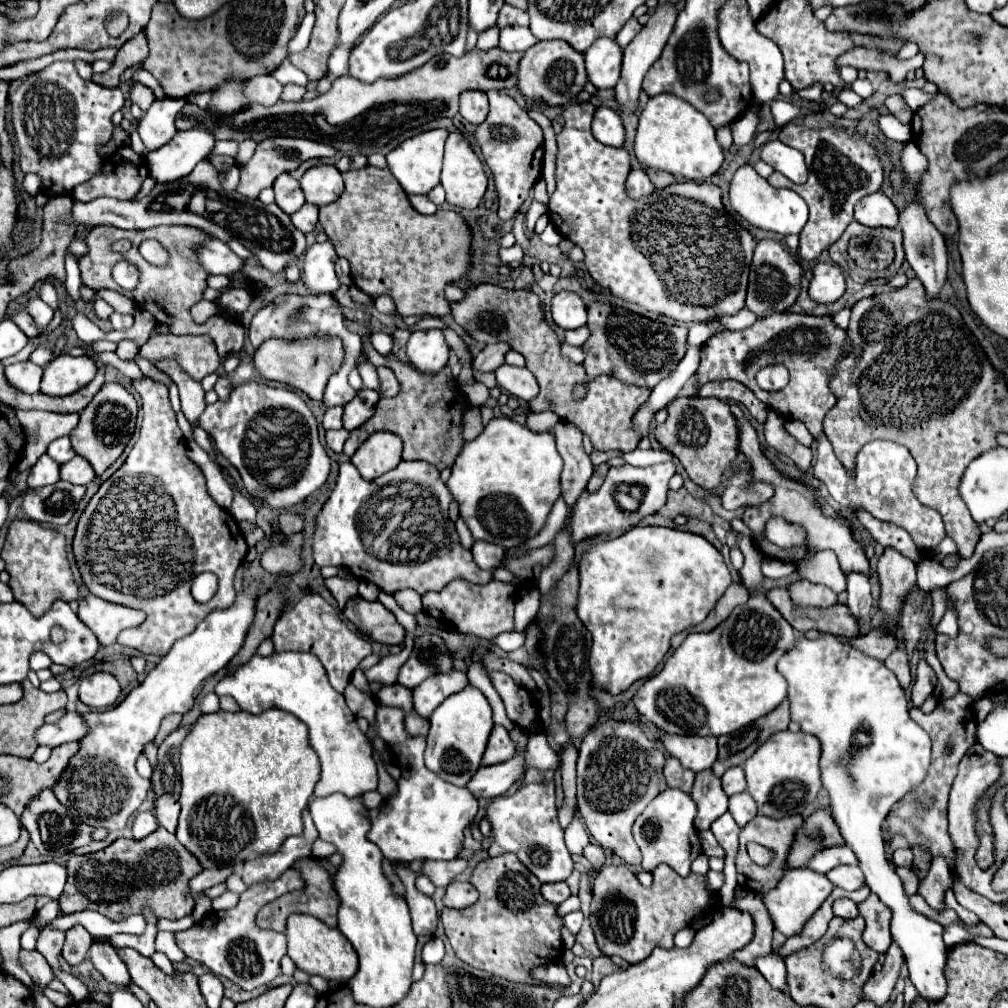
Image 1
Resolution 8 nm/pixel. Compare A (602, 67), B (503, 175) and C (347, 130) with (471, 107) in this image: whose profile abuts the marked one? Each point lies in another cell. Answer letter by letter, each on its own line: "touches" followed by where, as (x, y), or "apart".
A: apart
B: touches (488, 109)
C: touches (465, 91)

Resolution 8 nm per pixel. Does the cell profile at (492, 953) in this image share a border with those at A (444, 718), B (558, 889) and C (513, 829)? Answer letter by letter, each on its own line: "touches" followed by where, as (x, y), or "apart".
A: apart
B: touches (544, 896)
C: touches (520, 863)

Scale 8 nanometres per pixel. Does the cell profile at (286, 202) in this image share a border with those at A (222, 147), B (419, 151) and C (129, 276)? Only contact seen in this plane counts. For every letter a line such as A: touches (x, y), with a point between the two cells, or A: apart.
A: apart
B: apart
C: apart

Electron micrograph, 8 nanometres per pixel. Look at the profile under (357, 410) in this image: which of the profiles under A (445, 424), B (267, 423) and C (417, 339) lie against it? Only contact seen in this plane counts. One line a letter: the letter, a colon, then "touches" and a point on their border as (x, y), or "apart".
A: touches (370, 418)
B: apart
C: apart

